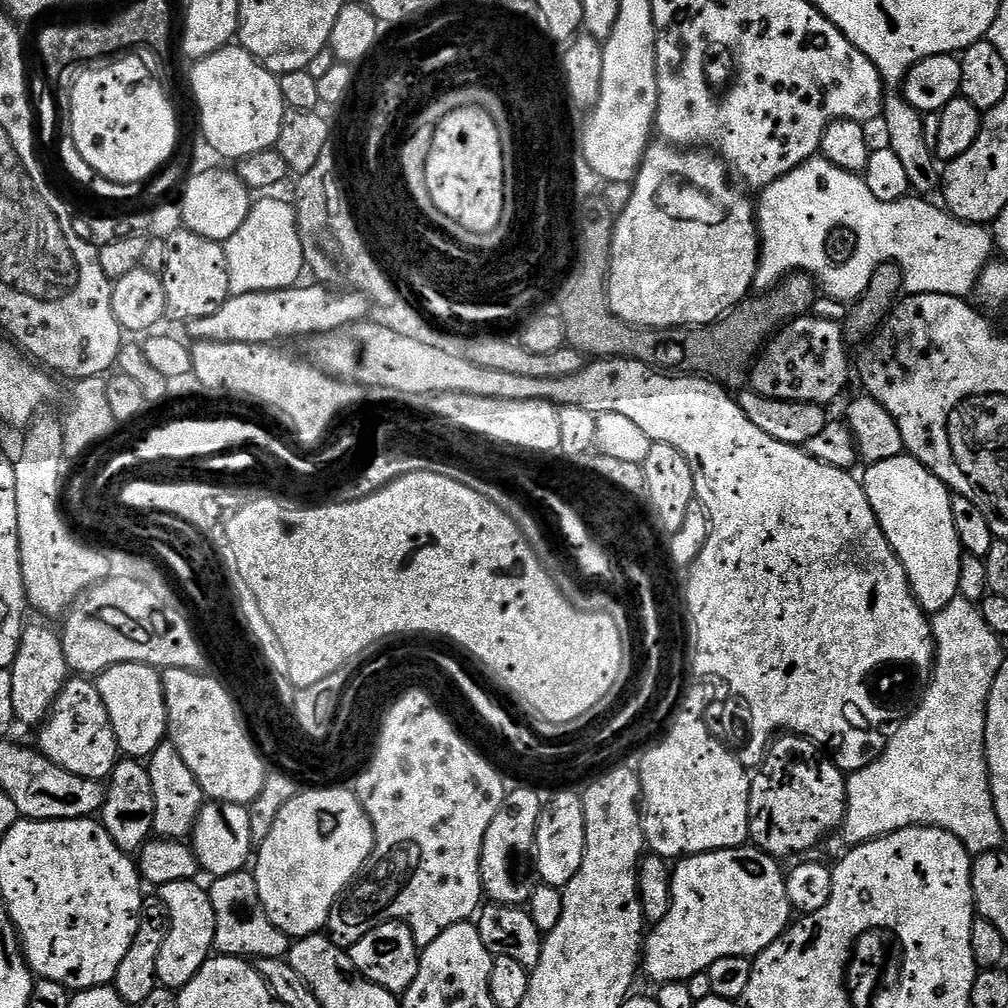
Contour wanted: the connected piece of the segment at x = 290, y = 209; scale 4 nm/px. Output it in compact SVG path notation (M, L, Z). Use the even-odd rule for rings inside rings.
M276 194L265 195L265 200L257 199L246 222L238 226L238 231L229 240L223 241L231 295L295 288L301 283L300 275L305 275L304 251L295 207L289 201L287 204L272 195Z

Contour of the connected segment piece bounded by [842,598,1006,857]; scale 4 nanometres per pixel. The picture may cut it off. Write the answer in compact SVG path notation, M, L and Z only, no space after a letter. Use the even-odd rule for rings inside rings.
M958 598L954 602L950 602L950 606L946 606L946 610L937 612L931 617L930 623L932 626L932 638L936 646L936 667L932 670L932 679L928 681L928 688L924 692L924 699L920 701L912 717L900 727L898 734L894 734L894 738L888 742L883 754L874 762L870 762L870 766L851 773L847 777L848 805L844 815L842 833L844 832L845 845L855 846L857 844L864 844L868 840L877 840L879 836L885 836L903 828L911 828L913 824L924 824L927 828L941 828L950 834L954 834L966 846L968 853L973 857L977 857L983 854L983 852L997 851L1003 845L1000 843L1006 840L1006 834L998 822L998 814L994 806L992 787L988 777L988 759L984 749L984 743L986 742L986 714L988 713L990 690L994 686L994 678L998 674L1000 665L1005 663L1006 656L1004 656L1003 650L1000 649L1000 644L1002 644L1001 637L997 636L994 630L990 630L990 626L986 626L982 614L979 610L974 610L974 604L969 600Z

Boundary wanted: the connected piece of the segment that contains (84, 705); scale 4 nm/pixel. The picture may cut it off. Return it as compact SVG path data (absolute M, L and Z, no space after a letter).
M69 679L52 704L47 719L39 725L38 732L39 751L50 762L62 766L62 770L70 770L70 774L101 782L111 776L118 759L114 726L110 726L110 714L106 714L102 694L98 694L91 679Z

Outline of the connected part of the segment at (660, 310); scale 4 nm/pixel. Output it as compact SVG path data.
M682 150L682 160L688 162L688 158L692 180L696 178L698 186L712 192L710 204L722 214L718 224L710 228L704 228L700 220L682 220L680 224L664 214L648 212L648 186L638 188L637 180L632 181L628 201L614 220L608 305L619 320L638 328L663 330L715 324L737 304L744 303L756 282L760 234L753 201L748 201L739 187L728 185L729 173L715 155L704 150Z

